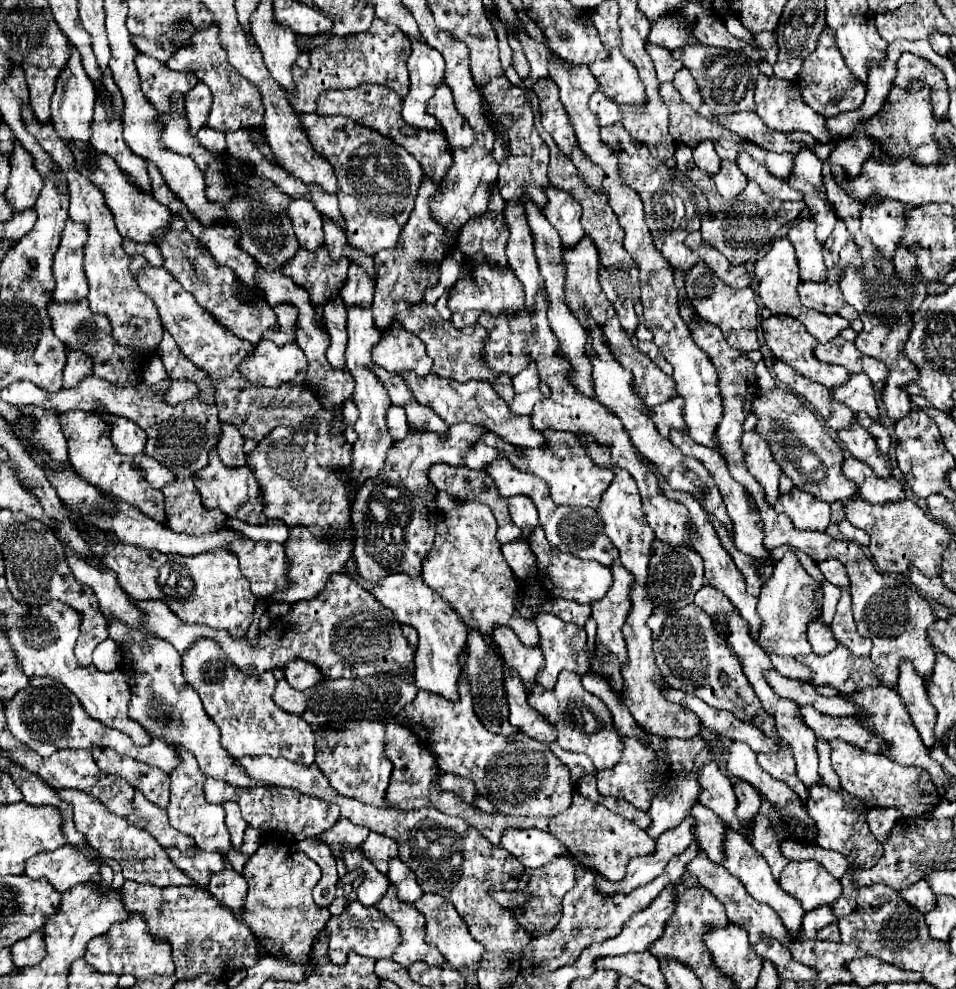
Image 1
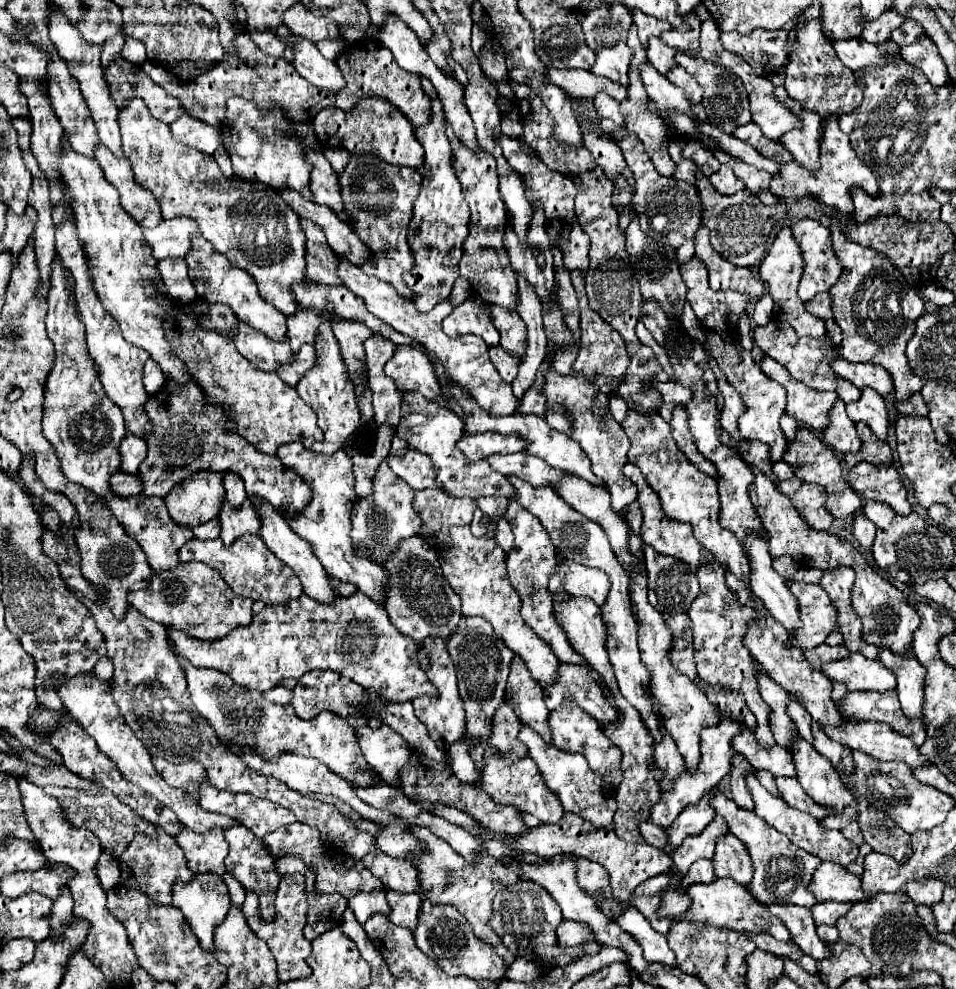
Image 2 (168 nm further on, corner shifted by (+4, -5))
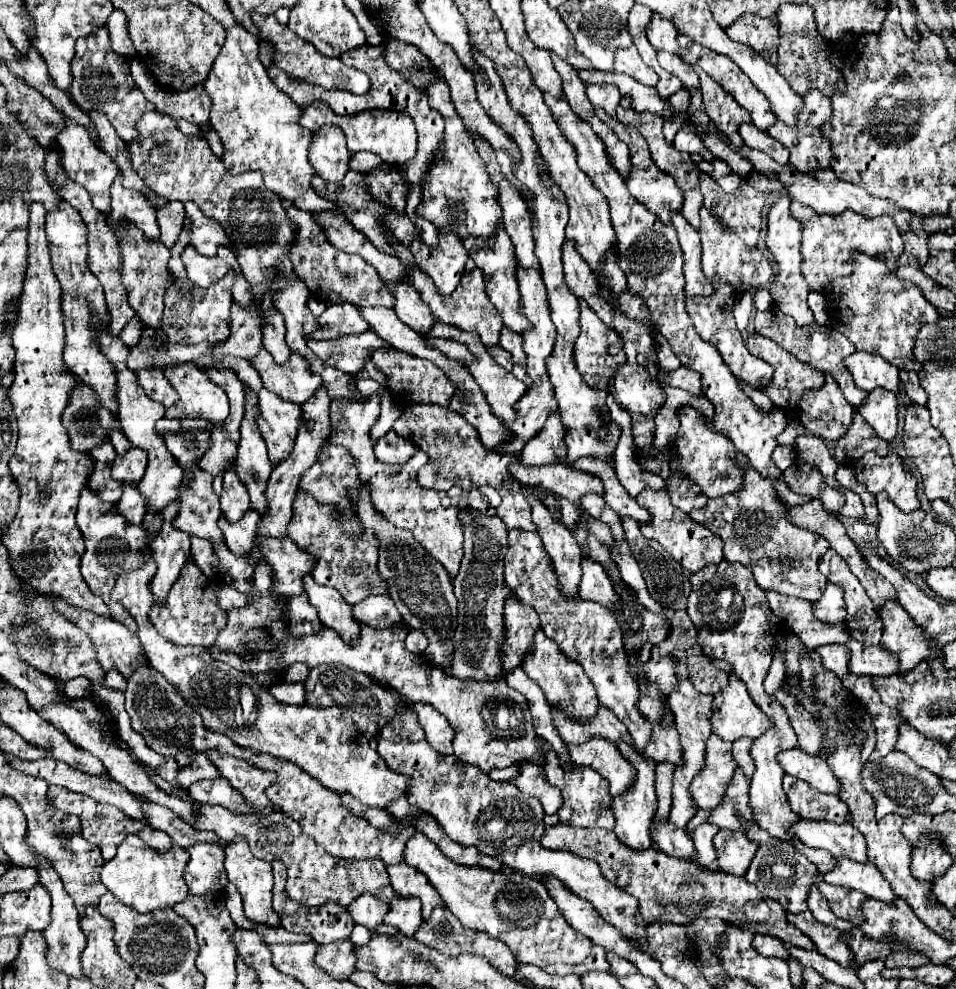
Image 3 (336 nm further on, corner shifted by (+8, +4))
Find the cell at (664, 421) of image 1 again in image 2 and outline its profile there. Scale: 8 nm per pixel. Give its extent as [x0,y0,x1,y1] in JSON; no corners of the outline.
[670,407,718,479]

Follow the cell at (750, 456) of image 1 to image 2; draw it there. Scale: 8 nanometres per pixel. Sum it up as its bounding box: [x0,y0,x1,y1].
[706,329,788,461]

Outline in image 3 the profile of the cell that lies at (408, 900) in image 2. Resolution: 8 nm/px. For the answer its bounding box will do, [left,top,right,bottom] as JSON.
[384,896,422,936]

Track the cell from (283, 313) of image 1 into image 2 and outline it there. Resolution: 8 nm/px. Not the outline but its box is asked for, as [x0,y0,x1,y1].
[288,309,342,353]

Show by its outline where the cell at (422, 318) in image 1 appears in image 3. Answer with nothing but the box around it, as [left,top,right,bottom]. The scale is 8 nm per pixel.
[432,320,526,420]

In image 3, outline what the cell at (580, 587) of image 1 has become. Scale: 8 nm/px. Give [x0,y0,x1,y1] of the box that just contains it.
[580,558,618,606]

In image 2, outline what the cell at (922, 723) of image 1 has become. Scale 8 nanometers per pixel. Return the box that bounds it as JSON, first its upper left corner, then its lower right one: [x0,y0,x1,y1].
[878,649,926,717]

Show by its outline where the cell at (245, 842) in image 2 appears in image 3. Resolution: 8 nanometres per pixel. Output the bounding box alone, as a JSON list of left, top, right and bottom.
[224,836,280,926]

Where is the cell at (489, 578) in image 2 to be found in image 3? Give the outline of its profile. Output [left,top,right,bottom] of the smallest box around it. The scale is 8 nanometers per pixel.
[522,630,600,722]

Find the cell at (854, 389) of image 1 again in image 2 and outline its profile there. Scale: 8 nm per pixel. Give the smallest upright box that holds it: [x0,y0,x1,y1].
[846,389,888,441]

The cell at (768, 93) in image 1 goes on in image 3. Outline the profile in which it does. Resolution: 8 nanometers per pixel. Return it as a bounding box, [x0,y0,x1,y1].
[678,38,776,130]

